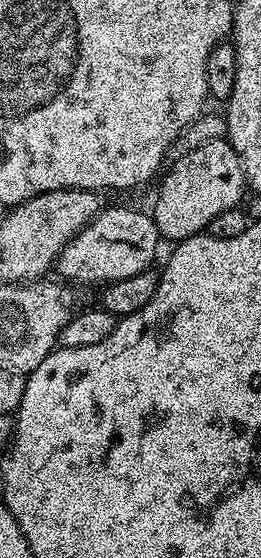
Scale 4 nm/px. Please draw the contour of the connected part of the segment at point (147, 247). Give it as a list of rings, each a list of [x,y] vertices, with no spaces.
[[[103,207],[102,211],[90,221],[86,227],[72,237],[64,246],[64,250],[58,256],[56,272],[59,272],[66,280],[79,280],[82,284],[98,283],[105,285],[112,280],[132,278],[132,274],[140,274],[151,267],[154,260],[154,251],[158,248],[160,237],[158,228],[154,224],[153,215],[137,212],[134,208],[110,208]]]

